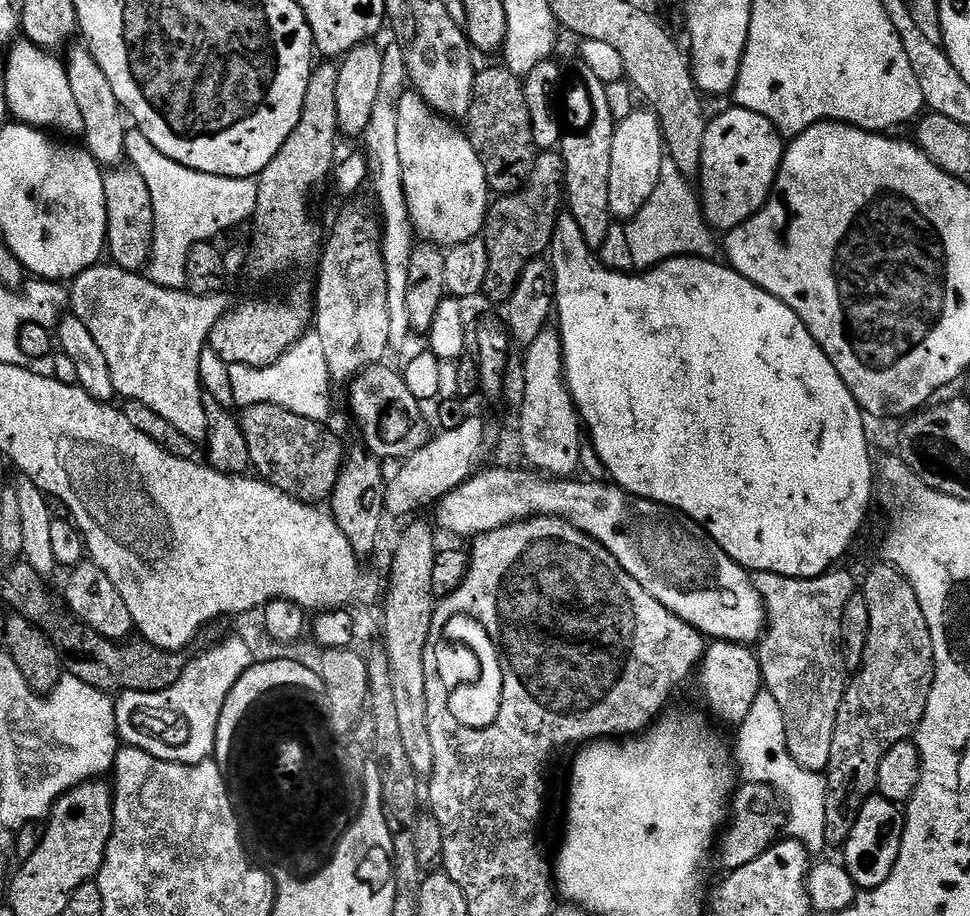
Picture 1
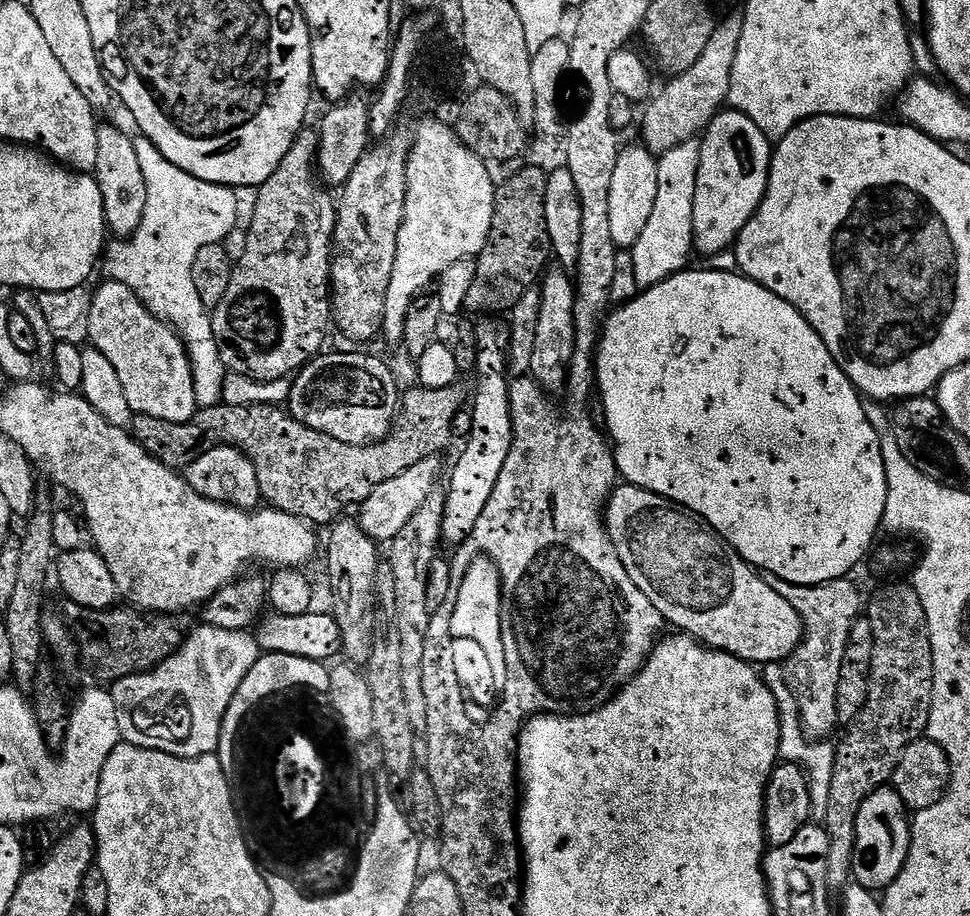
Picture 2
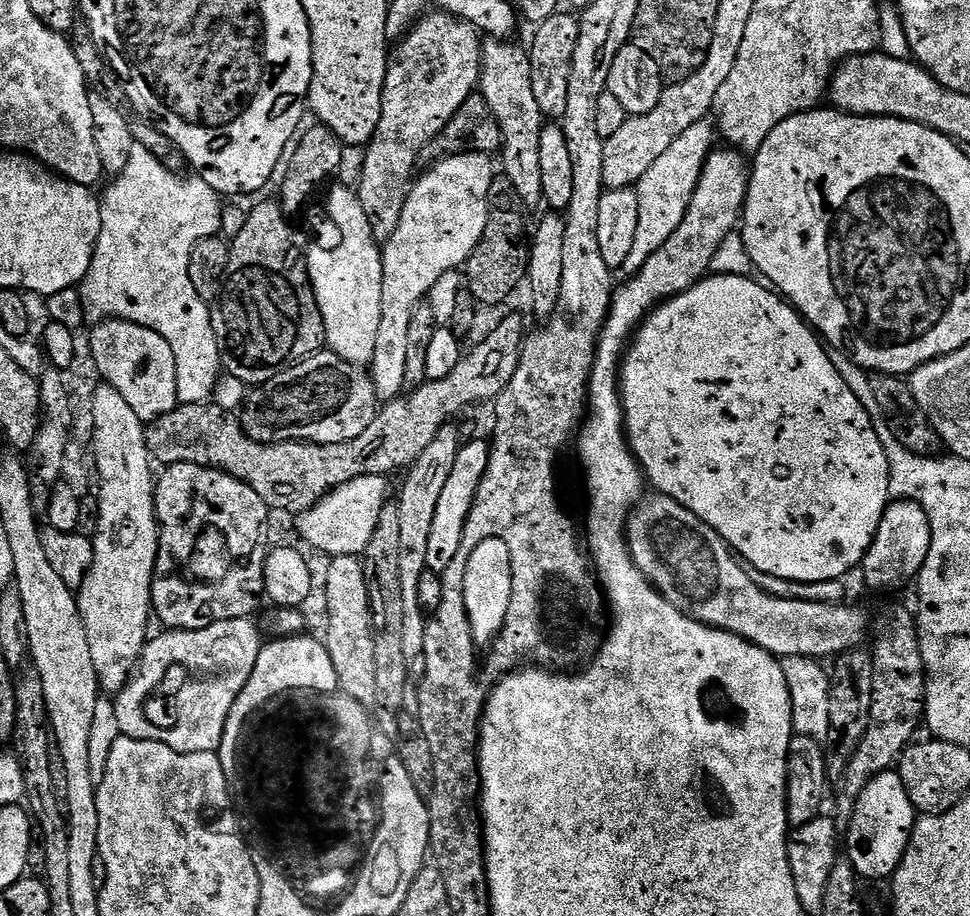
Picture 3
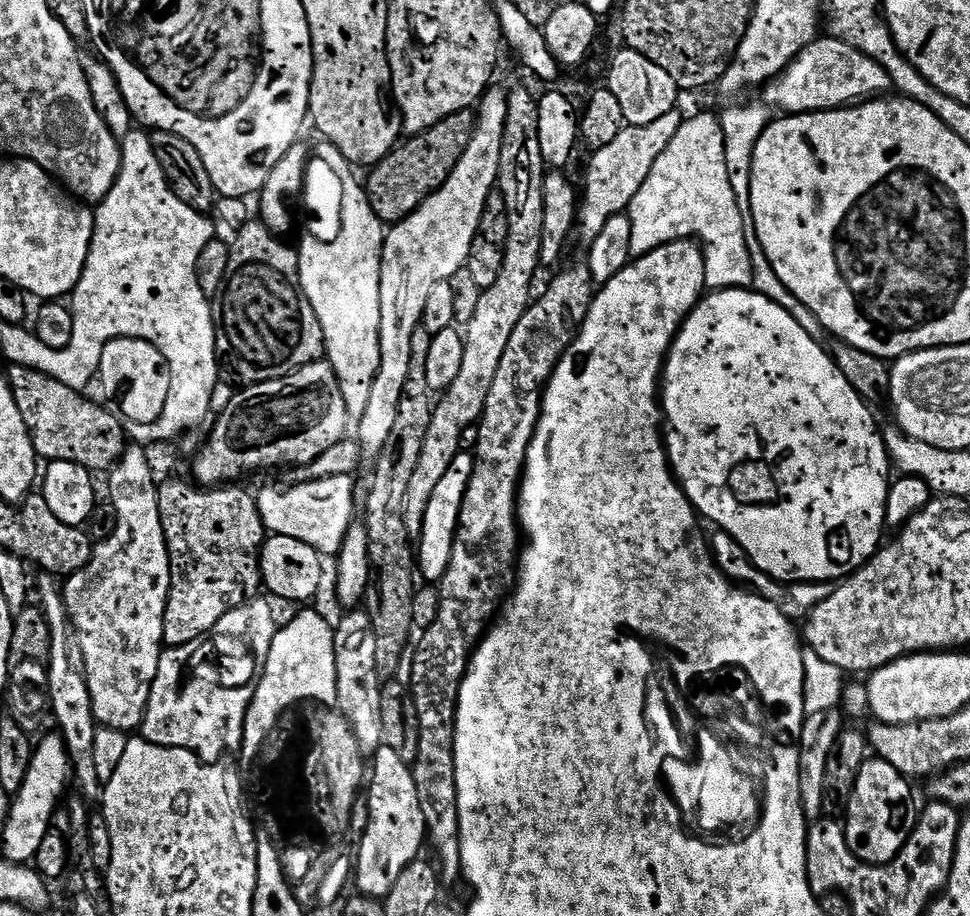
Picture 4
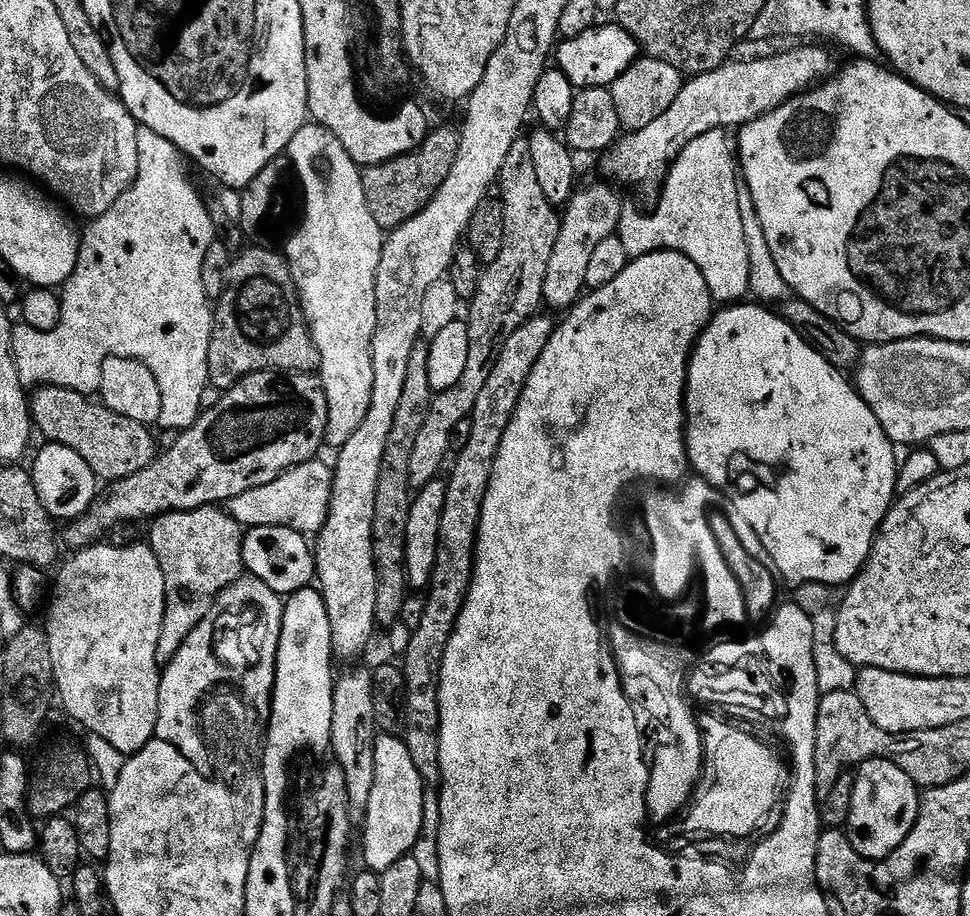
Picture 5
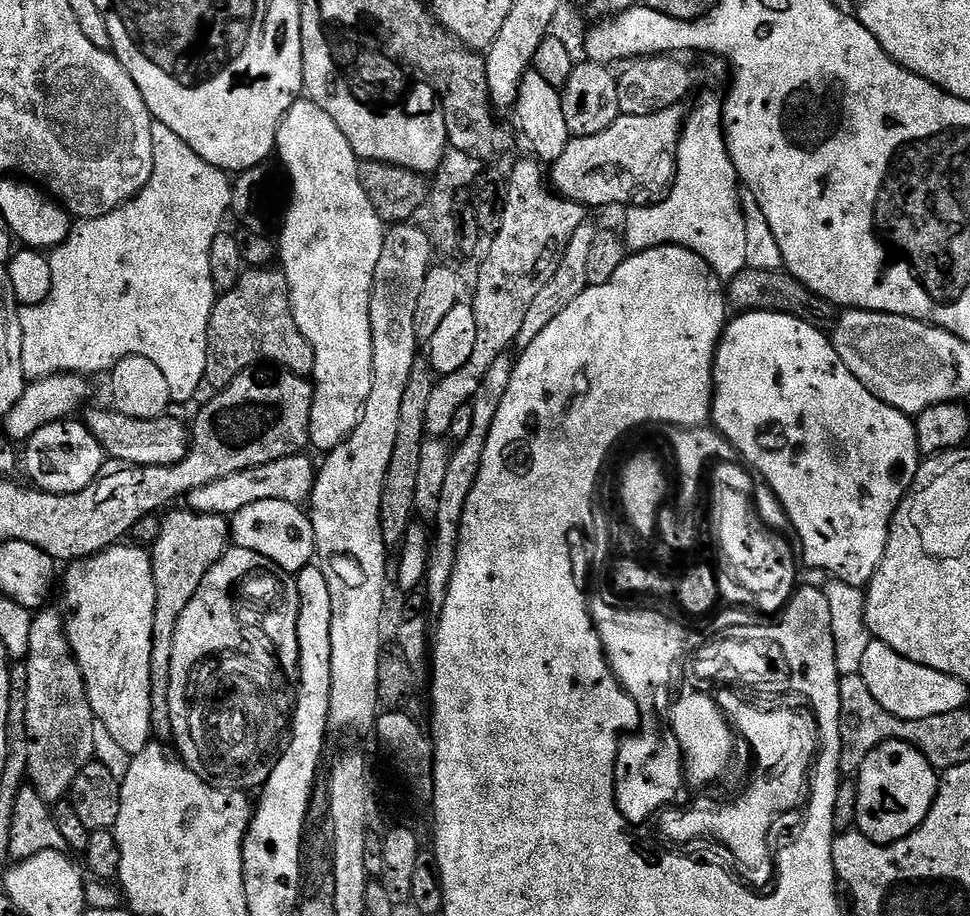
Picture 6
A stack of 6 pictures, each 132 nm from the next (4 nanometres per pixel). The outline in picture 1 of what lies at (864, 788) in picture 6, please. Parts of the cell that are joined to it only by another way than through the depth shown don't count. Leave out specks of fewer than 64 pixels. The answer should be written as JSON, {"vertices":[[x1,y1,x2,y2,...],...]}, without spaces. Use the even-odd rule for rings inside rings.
{"vertices":[[873,794,862,806,858,822,854,822,854,830,850,830,850,838,842,845,844,869,856,883,857,889,877,888,886,882,886,878,890,878,890,870,894,870,894,862,898,862,903,833,901,809,884,796]]}

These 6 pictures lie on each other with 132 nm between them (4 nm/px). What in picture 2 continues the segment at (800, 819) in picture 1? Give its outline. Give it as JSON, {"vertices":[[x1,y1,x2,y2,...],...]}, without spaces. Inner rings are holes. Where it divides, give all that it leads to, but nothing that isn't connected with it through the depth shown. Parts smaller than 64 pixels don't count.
{"vertices":[[783,663,763,665,762,679,764,685,770,690,770,694,776,699,776,709,780,712,780,755,787,763,800,765,808,775,812,814,817,821,822,822,826,818,826,810,830,802,830,782,834,782,836,749,831,743,824,744,828,742,813,742,809,733,804,731,796,699,784,677]]}

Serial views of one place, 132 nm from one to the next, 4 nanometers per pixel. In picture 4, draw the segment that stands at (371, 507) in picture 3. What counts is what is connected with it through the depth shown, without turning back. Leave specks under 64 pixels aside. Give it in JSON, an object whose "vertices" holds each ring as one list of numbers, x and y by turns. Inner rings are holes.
{"vertices":[[336,475,334,478,295,483,291,486,292,488,282,491,276,488,266,488,261,493,258,492,256,505,265,529,273,535,295,538,300,542,305,542,322,556,327,556,327,554,330,556,339,555,342,542,356,518,354,517,354,481,352,476]]}

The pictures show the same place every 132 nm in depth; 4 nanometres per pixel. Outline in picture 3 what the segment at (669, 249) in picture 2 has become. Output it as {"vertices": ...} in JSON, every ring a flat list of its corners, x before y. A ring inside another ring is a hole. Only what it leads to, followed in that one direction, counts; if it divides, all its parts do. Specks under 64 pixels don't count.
{"vertices":[[711,119,694,122,694,126,690,126,690,130,686,130,686,134,682,134,682,138,678,138,678,142,674,142,674,146,670,146,670,150,666,150,666,154,662,154,662,158,658,158,658,162,654,162,654,166,646,170,640,183,635,185,638,194,638,231,634,233,634,246,624,263,625,273,640,272,646,266,650,254,654,254,654,250,661,248,670,238,670,234,678,230,700,181,704,163,714,151,712,132,714,136]]}

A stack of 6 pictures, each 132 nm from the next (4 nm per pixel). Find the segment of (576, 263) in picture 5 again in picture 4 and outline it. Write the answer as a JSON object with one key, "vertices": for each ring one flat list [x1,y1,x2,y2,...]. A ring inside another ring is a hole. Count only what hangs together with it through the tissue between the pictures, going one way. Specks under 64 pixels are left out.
{"vertices":[[673,110,658,118,658,122,650,122,650,126,626,126,618,134,618,138,610,142,610,146,602,146,589,155,592,157,589,158,588,169,584,172,584,188,582,184,582,199,576,222,576,232,584,239,585,245,592,245,594,238,602,234,602,229,606,222,610,222,610,218,627,213,634,194,642,190,642,182,646,182,650,170,654,170,654,162,658,162,662,150,670,146,674,134,680,132,681,123,679,111]]}

